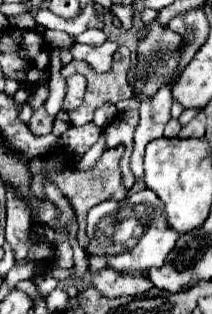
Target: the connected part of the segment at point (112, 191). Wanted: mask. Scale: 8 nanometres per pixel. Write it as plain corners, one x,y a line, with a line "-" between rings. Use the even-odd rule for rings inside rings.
114,147
114,149
106,149
100,157
100,161
96,163
94,169
86,171
86,173
56,173
54,171
54,163
48,159
48,157
42,157
42,159
32,159
30,161
30,171
34,175
34,187
32,187
32,193
36,197
44,197
44,191
42,191
42,169
46,167
52,175
52,181
60,187
60,191
68,197
72,209
76,211
76,219
78,219
78,243
80,247
86,247
88,245
88,237
86,237
86,215
88,211
106,201
106,199
124,199
128,195
128,191
124,189
122,185
122,173
120,173
120,159
124,155
124,147

